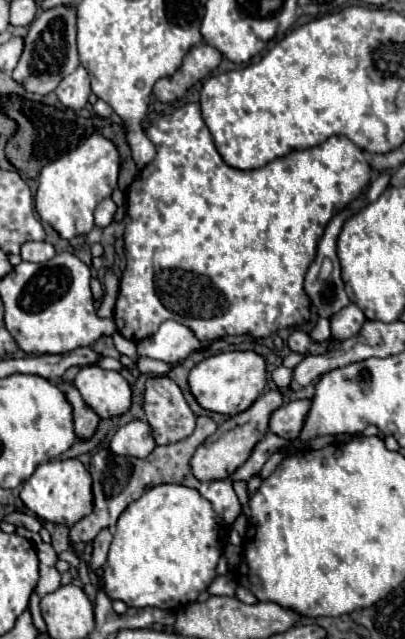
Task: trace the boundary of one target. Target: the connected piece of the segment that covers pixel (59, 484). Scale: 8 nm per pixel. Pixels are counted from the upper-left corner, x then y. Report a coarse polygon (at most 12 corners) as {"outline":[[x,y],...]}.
{"outline":[[49,460],[23,482],[43,522],[73,526],[93,512],[91,474]]}

